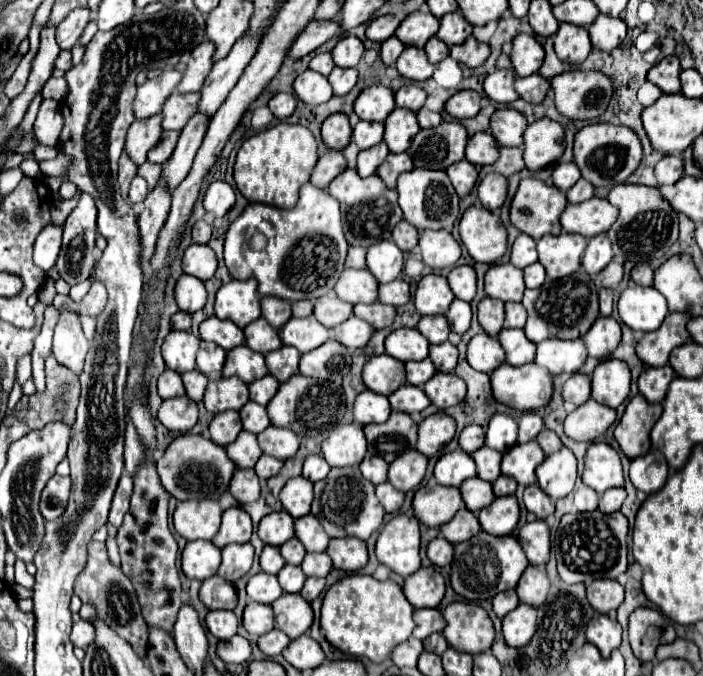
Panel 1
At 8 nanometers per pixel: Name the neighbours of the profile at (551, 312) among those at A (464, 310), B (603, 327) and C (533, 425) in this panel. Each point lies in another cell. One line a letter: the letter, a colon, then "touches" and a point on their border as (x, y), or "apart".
A: apart
B: touches (591, 325)
C: apart

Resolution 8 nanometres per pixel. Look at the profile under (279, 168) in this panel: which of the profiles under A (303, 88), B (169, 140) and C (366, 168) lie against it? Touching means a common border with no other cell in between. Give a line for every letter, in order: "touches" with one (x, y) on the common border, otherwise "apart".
A: apart
B: apart
C: apart

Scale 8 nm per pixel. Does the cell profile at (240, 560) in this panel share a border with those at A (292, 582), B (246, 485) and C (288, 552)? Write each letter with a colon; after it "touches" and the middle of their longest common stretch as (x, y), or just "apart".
A: apart
B: apart
C: apart

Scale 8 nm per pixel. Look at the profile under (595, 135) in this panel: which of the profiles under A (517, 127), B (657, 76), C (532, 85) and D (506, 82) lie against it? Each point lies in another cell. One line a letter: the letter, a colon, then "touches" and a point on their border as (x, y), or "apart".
A: apart
B: apart
C: apart
D: apart

